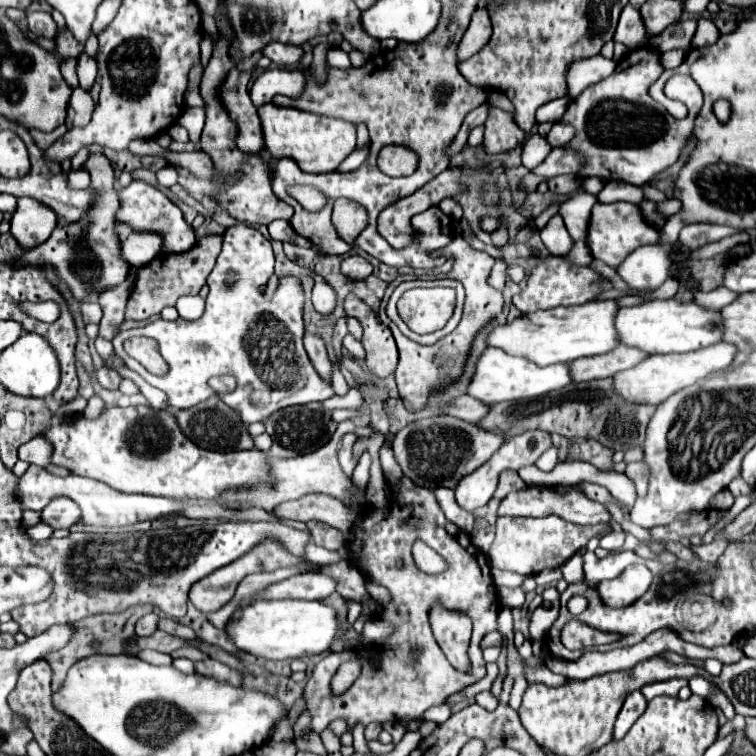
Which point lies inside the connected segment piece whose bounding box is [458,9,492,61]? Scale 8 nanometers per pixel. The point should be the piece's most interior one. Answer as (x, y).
(479, 32)

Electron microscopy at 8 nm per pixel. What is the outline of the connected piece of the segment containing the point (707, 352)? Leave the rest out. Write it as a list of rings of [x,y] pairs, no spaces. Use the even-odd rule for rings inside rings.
[[[716,343],[716,345],[708,345],[706,349],[688,351],[688,353],[648,355],[644,361],[640,361],[640,365],[634,365],[632,369],[616,373],[612,377],[612,381],[614,381],[612,387],[614,387],[616,395],[624,397],[624,401],[658,405],[664,399],[668,399],[672,393],[676,393],[688,385],[694,385],[698,379],[730,367],[734,355],[736,355],[736,347],[732,347],[730,343]]]

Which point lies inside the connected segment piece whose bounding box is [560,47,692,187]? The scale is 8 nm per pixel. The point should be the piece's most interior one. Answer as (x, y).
(620, 131)

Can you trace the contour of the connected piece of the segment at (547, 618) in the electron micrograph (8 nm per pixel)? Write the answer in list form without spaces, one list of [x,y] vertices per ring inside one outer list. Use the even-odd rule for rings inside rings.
[[[546,587],[542,597],[544,597],[542,605],[538,609],[534,609],[534,613],[530,617],[530,629],[528,631],[530,631],[532,641],[546,637],[548,629],[552,627],[552,623],[558,617],[558,611],[560,611],[560,593],[556,591],[556,587]]]

